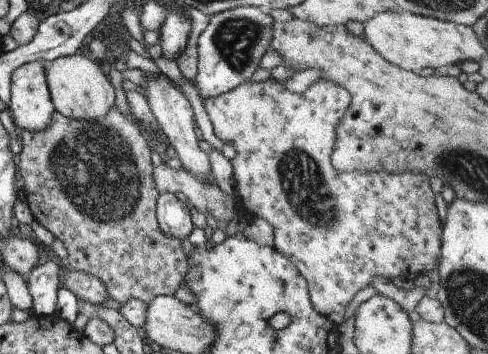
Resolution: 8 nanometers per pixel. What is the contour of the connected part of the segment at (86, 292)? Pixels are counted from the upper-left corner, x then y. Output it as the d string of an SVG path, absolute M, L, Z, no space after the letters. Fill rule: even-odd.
M71 270L61 279L63 280L62 288L70 290L77 299L100 305L109 298L106 286L98 278L87 273Z

